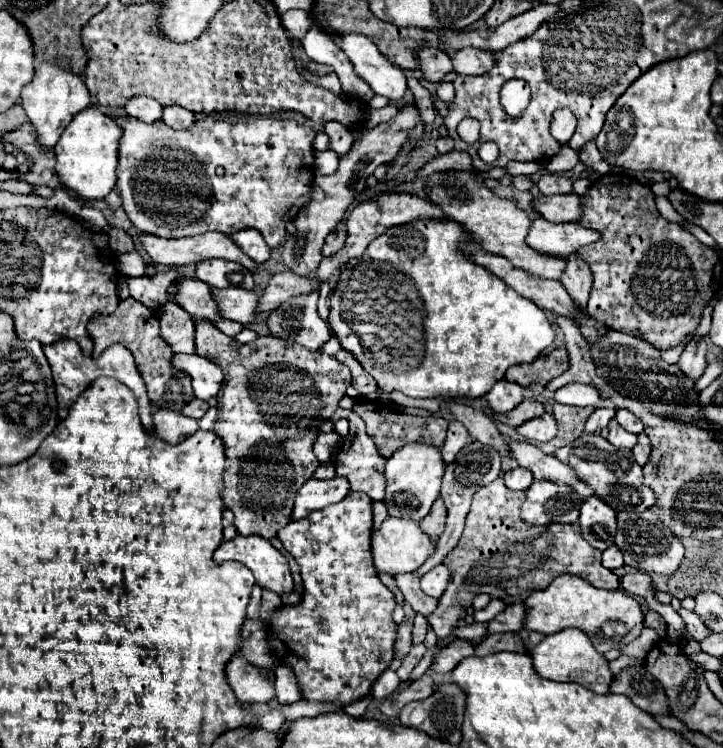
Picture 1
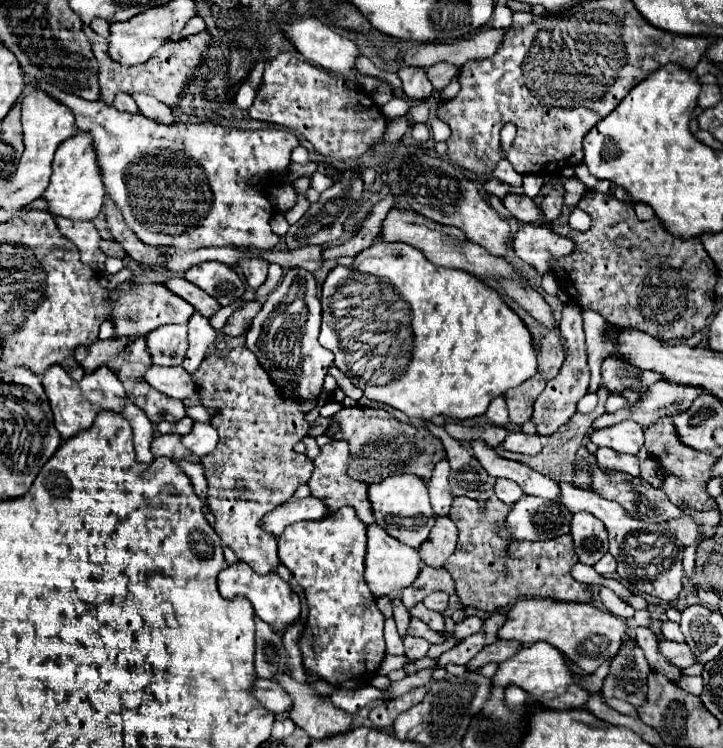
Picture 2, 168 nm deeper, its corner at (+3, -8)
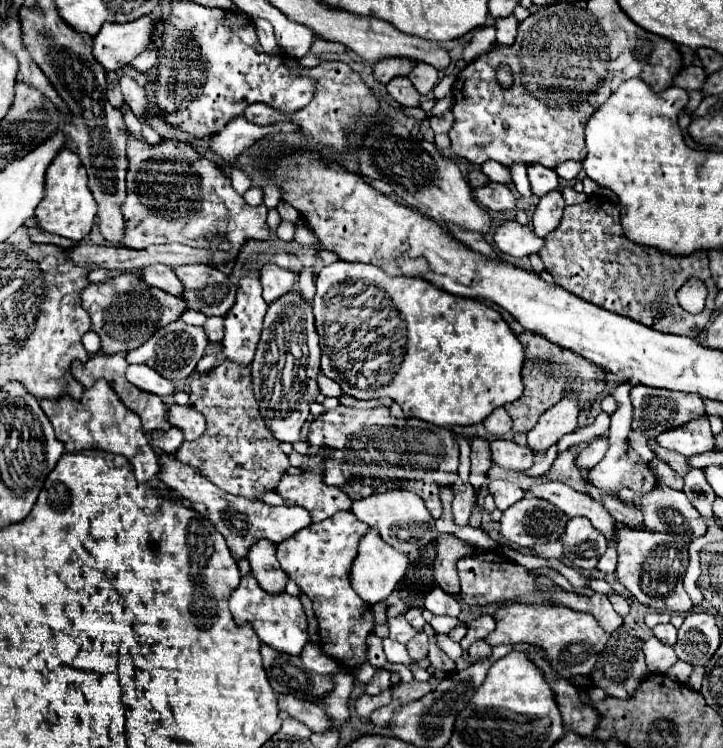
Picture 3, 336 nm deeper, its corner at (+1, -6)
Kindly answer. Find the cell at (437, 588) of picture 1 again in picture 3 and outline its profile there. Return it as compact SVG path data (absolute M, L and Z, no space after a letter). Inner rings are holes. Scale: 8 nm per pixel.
M435 586L427 596L425 596L425 608L433 614L447 614L447 616L459 616L461 606L455 596L443 592L439 586Z

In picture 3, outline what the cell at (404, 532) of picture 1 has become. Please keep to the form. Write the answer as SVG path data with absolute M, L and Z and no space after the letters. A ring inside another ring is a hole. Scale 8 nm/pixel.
M369 530L367 536L363 536L363 540L359 544L359 554L351 568L351 586L363 600L367 600L367 604L375 604L379 600L385 600L395 590L395 586L403 580L403 576L407 574L409 568L411 568L411 560L407 554L385 544L381 540L379 532Z

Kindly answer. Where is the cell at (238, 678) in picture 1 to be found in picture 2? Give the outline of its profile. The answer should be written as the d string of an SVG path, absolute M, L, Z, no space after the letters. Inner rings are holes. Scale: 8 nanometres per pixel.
M257 678L253 694L259 700L259 704L263 708L267 708L269 712L273 712L273 714L283 714L283 712L291 710L293 702L291 702L289 694L277 682L273 682L273 680Z

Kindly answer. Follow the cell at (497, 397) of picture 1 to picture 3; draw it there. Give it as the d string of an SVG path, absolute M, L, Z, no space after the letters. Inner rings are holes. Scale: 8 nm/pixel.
M499 406L499 408L495 408L487 418L485 418L485 428L487 428L487 432L489 434L493 434L493 436L503 436L503 434L509 434L511 432L511 416L507 414L507 410L503 408L503 406Z

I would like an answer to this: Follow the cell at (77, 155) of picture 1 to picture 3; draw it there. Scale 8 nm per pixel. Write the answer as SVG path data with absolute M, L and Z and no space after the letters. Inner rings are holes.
M63 148L51 162L51 168L47 170L45 198L39 202L35 212L35 218L39 220L39 228L79 242L91 232L95 224L95 216L97 216L97 206L89 190L89 176L85 172L85 166L81 164L79 156L75 156L75 152Z

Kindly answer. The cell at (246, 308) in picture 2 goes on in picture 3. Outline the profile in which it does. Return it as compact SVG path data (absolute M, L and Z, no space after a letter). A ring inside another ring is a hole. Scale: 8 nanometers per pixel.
M221 316L221 318L207 318L207 322L205 322L205 332L207 332L207 336L209 336L209 340L211 342L221 342L221 338L223 338L223 328L225 328L225 316Z

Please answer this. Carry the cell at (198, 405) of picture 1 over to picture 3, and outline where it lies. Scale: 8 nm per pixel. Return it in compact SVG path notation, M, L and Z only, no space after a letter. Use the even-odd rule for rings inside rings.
M171 428L167 432L159 430L159 432L151 432L151 442L155 448L167 452L167 454L175 454L179 450L179 446L183 444L183 432L179 428Z

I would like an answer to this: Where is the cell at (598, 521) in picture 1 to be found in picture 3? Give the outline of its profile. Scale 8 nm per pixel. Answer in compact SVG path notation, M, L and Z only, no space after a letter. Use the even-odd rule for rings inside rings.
M583 516L569 520L563 534L563 542L565 562L583 570L593 570L609 546L607 538L593 528L591 520Z

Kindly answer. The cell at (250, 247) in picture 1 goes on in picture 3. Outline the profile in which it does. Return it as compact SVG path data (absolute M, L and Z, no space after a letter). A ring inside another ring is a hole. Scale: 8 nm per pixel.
M271 262L259 270L259 280L263 284L263 298L267 304L271 304L273 300L277 300L279 296L283 296L285 292L291 290L293 272Z

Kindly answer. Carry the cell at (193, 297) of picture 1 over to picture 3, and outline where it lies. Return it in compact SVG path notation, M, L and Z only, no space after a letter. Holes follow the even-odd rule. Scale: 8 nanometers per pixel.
M121 274L99 284L89 284L81 292L83 308L89 312L93 330L101 336L101 352L115 354L119 350L133 350L145 344L159 328L175 322L187 310L183 298L171 296L159 288L147 286L133 274Z

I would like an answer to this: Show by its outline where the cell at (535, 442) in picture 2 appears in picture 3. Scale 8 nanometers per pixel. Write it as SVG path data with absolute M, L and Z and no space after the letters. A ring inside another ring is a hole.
M497 438L491 442L493 460L511 470L529 470L533 466L535 452L529 446L519 446L511 438Z

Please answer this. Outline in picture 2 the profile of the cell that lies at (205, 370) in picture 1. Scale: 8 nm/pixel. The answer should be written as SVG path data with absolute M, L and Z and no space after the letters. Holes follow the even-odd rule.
M151 366L145 372L145 382L151 384L157 392L167 394L171 398L191 398L197 394L197 386L193 382L193 376L185 372L181 366L175 368L161 368L161 366Z

